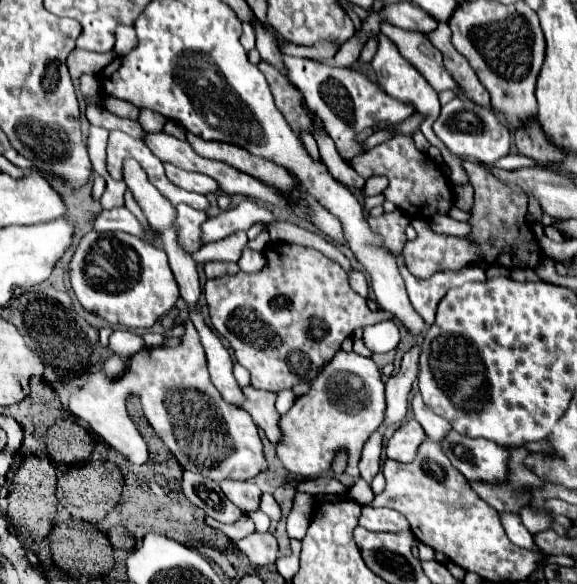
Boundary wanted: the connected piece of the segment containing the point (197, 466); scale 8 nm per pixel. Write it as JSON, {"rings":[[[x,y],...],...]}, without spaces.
{"rings":[[[189,320],[183,324],[185,334],[181,336],[179,346],[139,350],[129,358],[129,366],[119,378],[109,378],[101,366],[93,368],[87,382],[73,390],[69,410],[83,418],[109,446],[133,464],[141,465],[148,460],[147,444],[126,408],[127,396],[139,394],[145,418],[185,470],[201,472],[217,482],[251,480],[269,468],[259,430],[249,412],[221,400],[219,390],[209,380],[199,334]]]}

